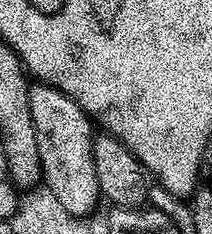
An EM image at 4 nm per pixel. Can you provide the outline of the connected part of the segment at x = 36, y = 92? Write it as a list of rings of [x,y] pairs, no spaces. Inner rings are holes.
[[[32,84],[28,87],[30,116],[34,116],[34,136],[38,136],[40,173],[47,193],[57,197],[59,203],[73,218],[86,218],[102,202],[96,161],[92,151],[93,119],[66,92],[56,86]]]

